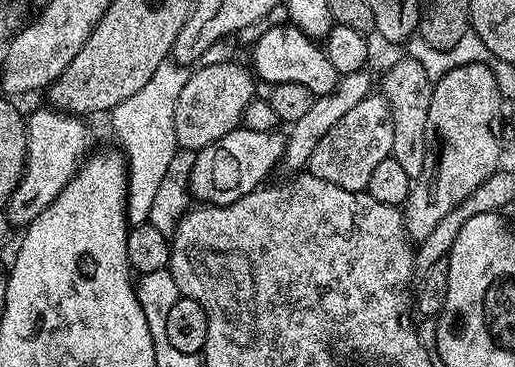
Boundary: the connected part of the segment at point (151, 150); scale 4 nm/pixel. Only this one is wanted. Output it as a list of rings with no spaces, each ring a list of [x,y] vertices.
[[[168,59],[156,67],[152,74],[152,79],[136,91],[136,95],[131,95],[129,99],[124,99],[108,114],[110,125],[114,128],[114,137],[122,144],[121,152],[124,154],[126,168],[128,170],[128,180],[126,182],[126,216],[131,226],[145,225],[150,220],[152,202],[156,196],[156,190],[160,187],[160,179],[164,179],[164,171],[168,171],[168,163],[179,151],[178,140],[176,139],[176,127],[174,126],[174,108],[176,99],[180,99],[180,91],[184,91],[184,83],[188,83],[191,70],[185,65],[179,65],[177,61]]]

